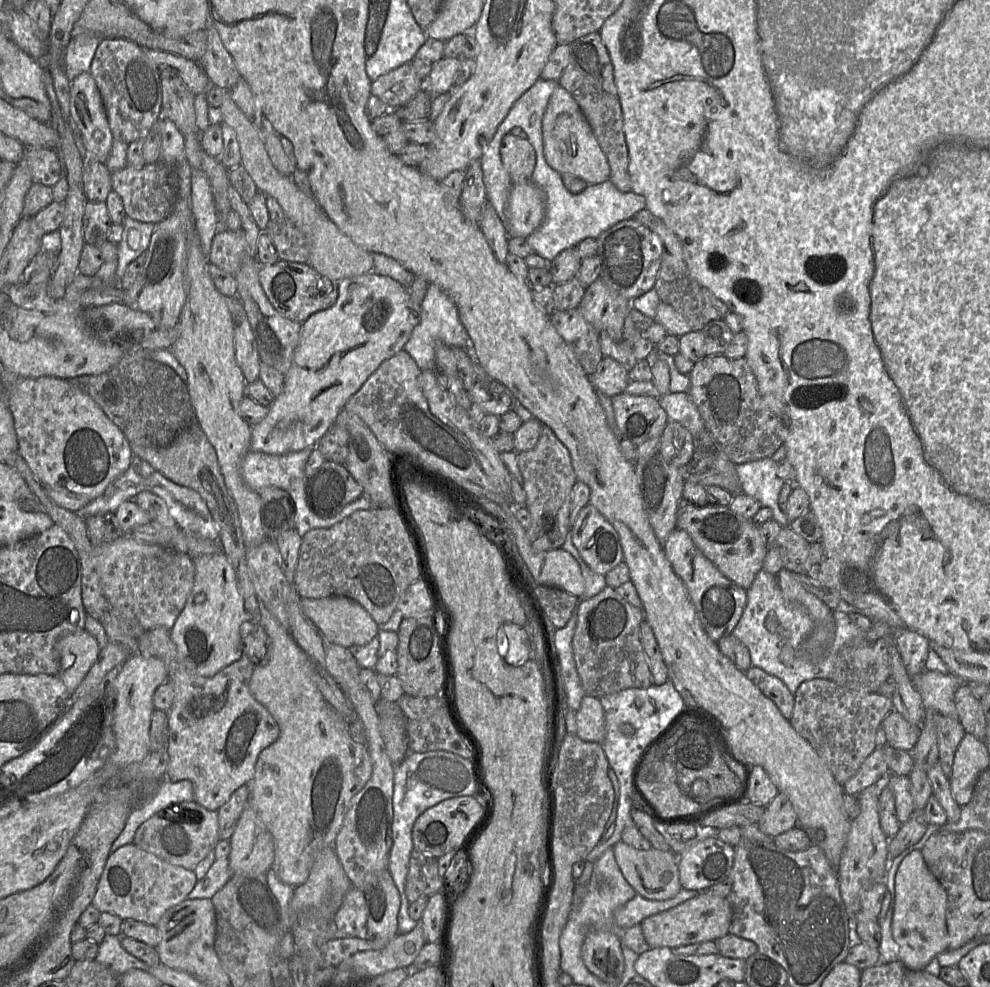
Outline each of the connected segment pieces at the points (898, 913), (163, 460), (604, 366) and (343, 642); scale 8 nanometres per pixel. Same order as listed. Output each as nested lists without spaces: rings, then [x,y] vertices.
[[[920,850],[911,851],[895,876],[892,933],[899,947],[899,960],[911,970],[925,967],[949,946],[946,926],[947,892],[928,869]]]
[[[196,423],[180,433],[166,447],[130,446],[132,454],[148,462],[155,471],[160,472],[176,484],[195,490],[202,497],[213,520],[218,525],[219,543],[222,551],[234,568],[238,588],[244,599],[244,608],[251,617],[250,622],[258,623],[258,598],[255,594],[246,562],[247,548],[242,536],[238,511],[234,500],[225,486],[215,449],[199,424]]]
[[[603,357],[596,372],[590,375],[590,382],[595,390],[612,398],[625,391],[630,382],[629,371],[616,360]]]
[[[330,596],[320,599],[300,598],[305,617],[331,643],[349,649],[363,646],[377,636],[379,626],[371,615],[356,601],[344,596]]]

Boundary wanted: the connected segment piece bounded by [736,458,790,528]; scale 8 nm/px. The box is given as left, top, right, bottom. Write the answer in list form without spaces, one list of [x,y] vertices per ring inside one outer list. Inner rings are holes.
[[[764,458],[736,465],[742,485],[742,492],[756,499],[762,507],[773,511],[773,519],[782,528],[789,525],[787,515],[778,505],[778,498],[784,480],[777,475],[777,463],[772,458]]]

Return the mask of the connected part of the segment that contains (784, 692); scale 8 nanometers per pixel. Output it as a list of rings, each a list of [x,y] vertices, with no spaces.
[[[751,666],[745,671],[745,674],[767,698],[776,704],[782,715],[790,720],[794,708],[794,695],[785,683],[778,677],[755,666]]]

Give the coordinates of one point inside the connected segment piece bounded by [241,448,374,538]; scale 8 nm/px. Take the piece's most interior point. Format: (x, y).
(287, 472)

